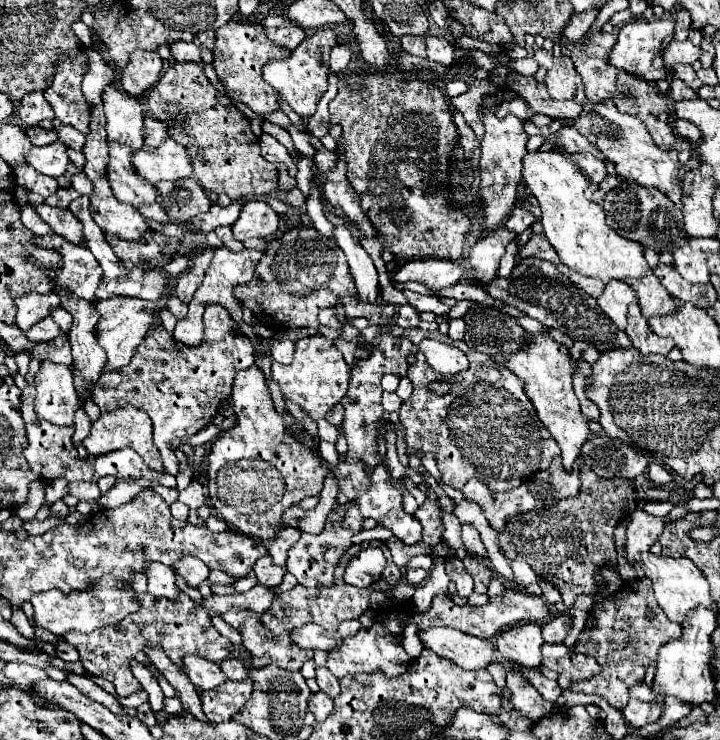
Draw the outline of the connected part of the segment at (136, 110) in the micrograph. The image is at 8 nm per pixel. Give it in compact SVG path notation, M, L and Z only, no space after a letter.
M108 85L102 93L108 141L116 141L130 149L144 147L144 115L140 103L124 91Z

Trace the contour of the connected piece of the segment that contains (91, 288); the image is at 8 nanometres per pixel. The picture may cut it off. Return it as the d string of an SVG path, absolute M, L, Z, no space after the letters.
M56 233L34 237L34 243L58 249L64 257L64 269L50 273L56 283L56 293L58 289L66 287L78 297L86 301L94 301L94 293L102 281L102 269L88 247L70 245L70 241L66 241L64 237L58 237Z

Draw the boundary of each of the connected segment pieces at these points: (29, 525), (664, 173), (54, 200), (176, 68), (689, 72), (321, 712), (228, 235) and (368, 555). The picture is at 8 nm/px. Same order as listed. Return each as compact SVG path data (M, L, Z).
M50 516L43 521L33 519L32 521L24 522L22 528L29 535L41 535L42 533L49 531L50 529L58 526L59 524L60 520L58 518Z
M586 101L582 105L582 113L578 121L574 121L574 127L592 143L596 145L612 163L620 177L628 181L636 181L640 185L650 185L662 191L678 209L682 209L682 189L680 189L680 161L674 149L662 149L654 143L652 135L648 133L646 125L628 113L620 113L612 101L604 101L598 105L590 105Z
M68 187L68 189L58 189L54 195L46 197L46 203L54 205L54 207L60 207L60 209L66 209L76 197L80 197L80 193L72 187Z
M174 63L164 71L148 93L148 105L154 117L170 125L170 137L190 149L194 177L202 187L226 193L232 201L262 199L276 191L276 165L260 155L260 143L250 131L248 117L216 101L216 91L198 63Z
M676 65L674 71L676 71L676 77L684 79L694 91L698 91L702 87L702 81L696 77L696 73L694 73L694 69L690 65Z
M322 691L314 693L310 699L310 711L314 713L316 721L324 721L332 713L332 699L326 697Z
M218 227L214 233L218 235L218 239L220 239L220 241L230 249L230 251L242 251L242 249L244 249L244 245L242 245L240 241L234 239L230 227Z
M368 547L348 563L343 579L360 588L369 587L380 577L384 563L386 559L382 551L378 547Z

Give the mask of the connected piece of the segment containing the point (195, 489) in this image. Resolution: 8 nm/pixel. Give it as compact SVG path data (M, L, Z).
M192 479L192 481L190 481L190 485L188 485L186 489L178 491L178 501L186 503L190 509L198 509L200 505L204 505L204 503L206 503L204 487L202 487L196 479Z

